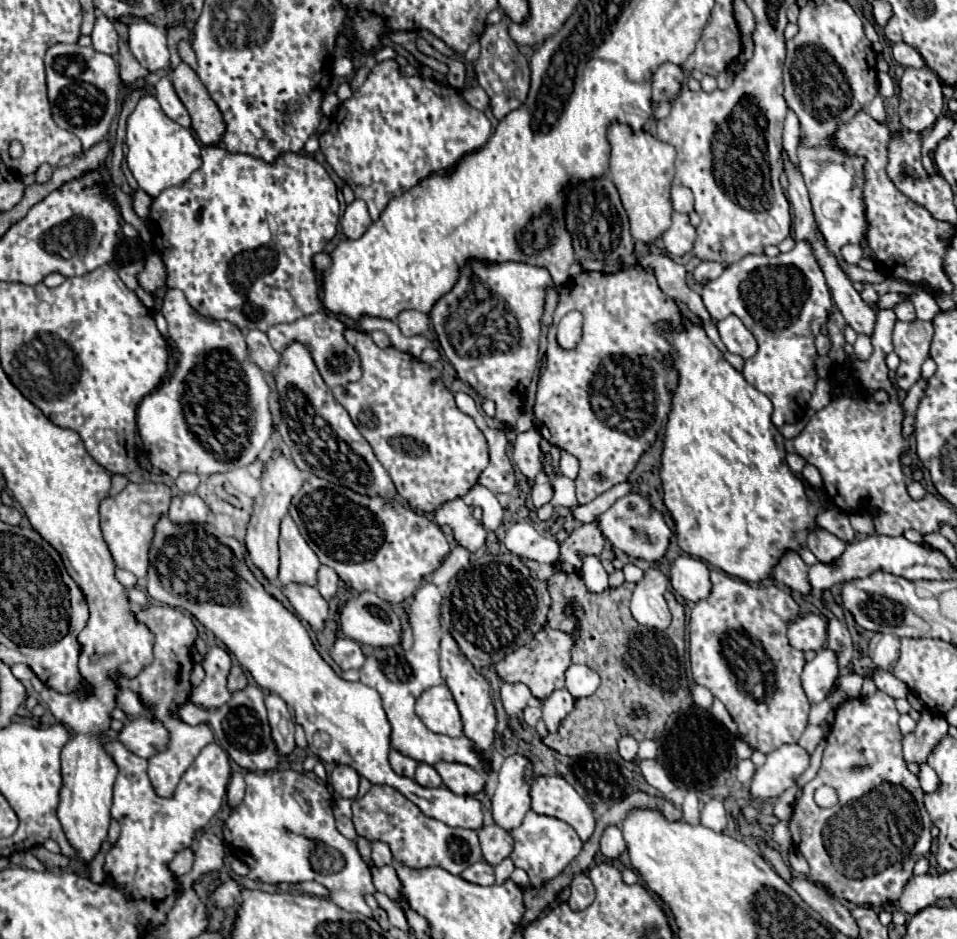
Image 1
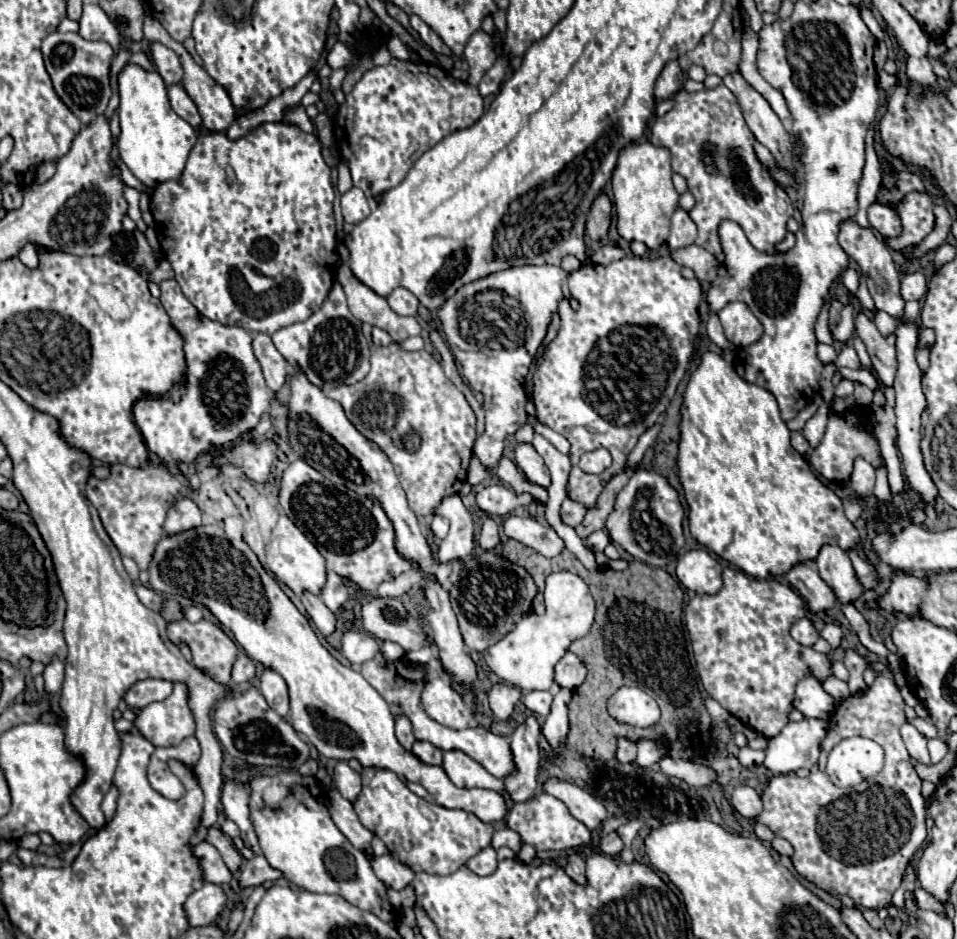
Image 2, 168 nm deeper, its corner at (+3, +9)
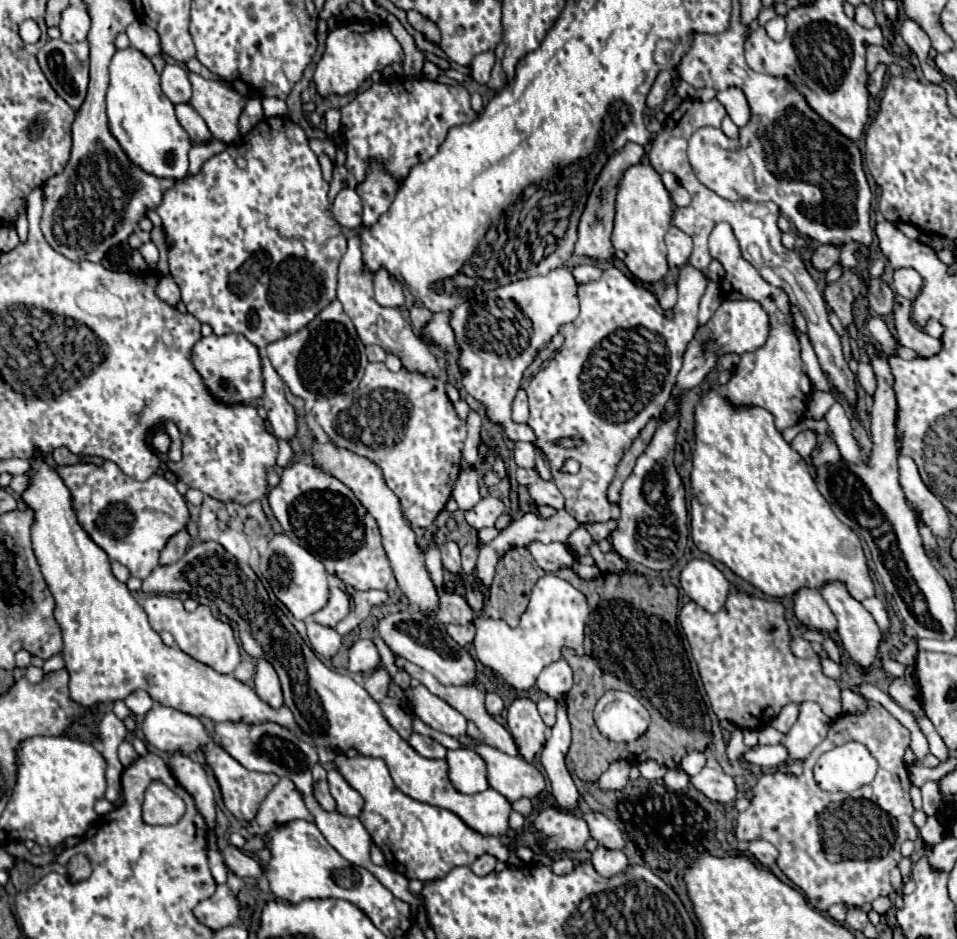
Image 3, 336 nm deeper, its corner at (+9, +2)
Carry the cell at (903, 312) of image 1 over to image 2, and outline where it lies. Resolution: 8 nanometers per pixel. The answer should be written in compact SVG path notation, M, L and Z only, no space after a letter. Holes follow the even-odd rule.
M908 272L902 278L902 298L904 300L920 300L926 294L926 278L922 272Z

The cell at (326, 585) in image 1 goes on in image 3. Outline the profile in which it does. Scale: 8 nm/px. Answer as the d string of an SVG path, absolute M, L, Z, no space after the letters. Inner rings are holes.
M330 587L330 599L328 599L326 607L322 607L312 617L320 625L336 627L338 621L342 621L348 615L348 611L350 611L350 597L348 597L348 593L342 591L340 587Z

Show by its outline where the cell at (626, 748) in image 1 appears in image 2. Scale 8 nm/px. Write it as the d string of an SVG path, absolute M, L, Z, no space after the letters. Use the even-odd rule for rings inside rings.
M620 738L618 740L618 752L616 752L616 758L618 762L624 762L624 764L630 764L636 760L636 744L626 740L626 738Z

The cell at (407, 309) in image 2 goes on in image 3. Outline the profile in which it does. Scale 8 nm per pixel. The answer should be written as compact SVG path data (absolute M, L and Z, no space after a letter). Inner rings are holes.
M378 271L374 275L374 291L376 291L376 301L382 307L402 307L406 301L402 287L386 271Z

